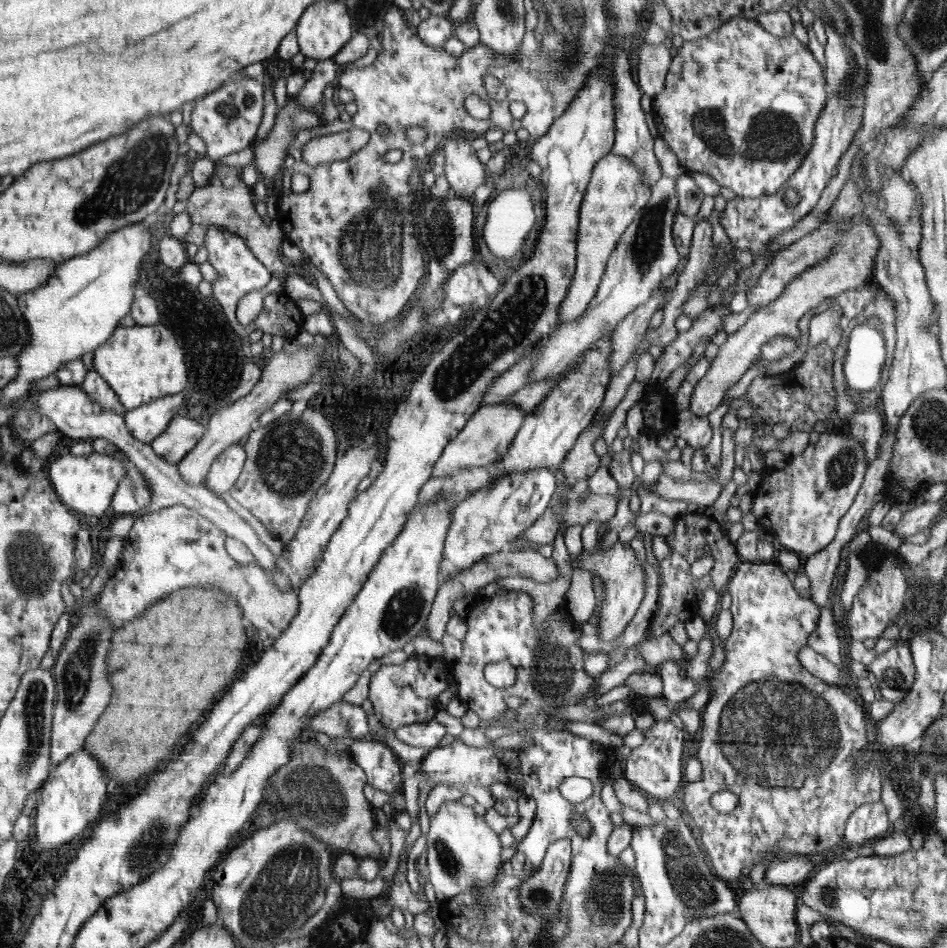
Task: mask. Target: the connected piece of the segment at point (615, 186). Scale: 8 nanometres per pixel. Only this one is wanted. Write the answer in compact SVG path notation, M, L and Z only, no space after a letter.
M608 153L594 165L580 206L575 273L562 302L558 327L578 318L590 306L606 272L607 260L613 254L623 232L634 222L635 216L647 207L651 200L651 188L643 180L640 165L626 156Z

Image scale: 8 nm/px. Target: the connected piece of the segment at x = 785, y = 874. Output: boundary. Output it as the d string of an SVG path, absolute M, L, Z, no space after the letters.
M809 855L787 857L768 868L765 883L800 888L810 878L814 866L816 863Z

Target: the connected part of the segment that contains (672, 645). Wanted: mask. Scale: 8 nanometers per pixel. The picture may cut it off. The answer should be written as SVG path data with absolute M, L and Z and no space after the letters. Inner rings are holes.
M664 632L660 638L641 641L636 647L650 672L664 661L677 662L684 654L683 647L677 644L669 632Z

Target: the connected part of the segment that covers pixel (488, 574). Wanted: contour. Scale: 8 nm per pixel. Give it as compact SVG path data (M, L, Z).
M505 549L493 553L492 555L487 555L483 560L480 560L479 563L472 565L471 568L464 569L464 571L458 573L456 577L452 577L452 579L446 579L446 581L444 581L442 578L439 578L438 594L435 596L430 618L426 620L428 628L430 629L428 636L434 640L441 641L442 635L446 630L448 619L450 618L449 612L455 607L457 598L468 595L476 596L477 591L484 588L486 585L494 583L499 579L515 576L547 584L556 580L560 574L554 564L554 560L550 562L548 558L544 558L542 554L536 554L536 552L510 552Z

